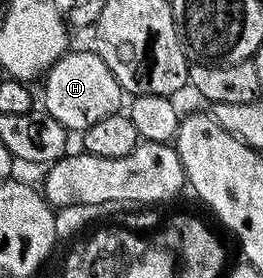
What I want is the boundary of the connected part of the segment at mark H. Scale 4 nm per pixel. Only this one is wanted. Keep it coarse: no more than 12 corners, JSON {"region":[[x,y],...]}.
{"region":[[69,50],[43,76],[43,110],[69,132],[121,110],[95,50]]}

